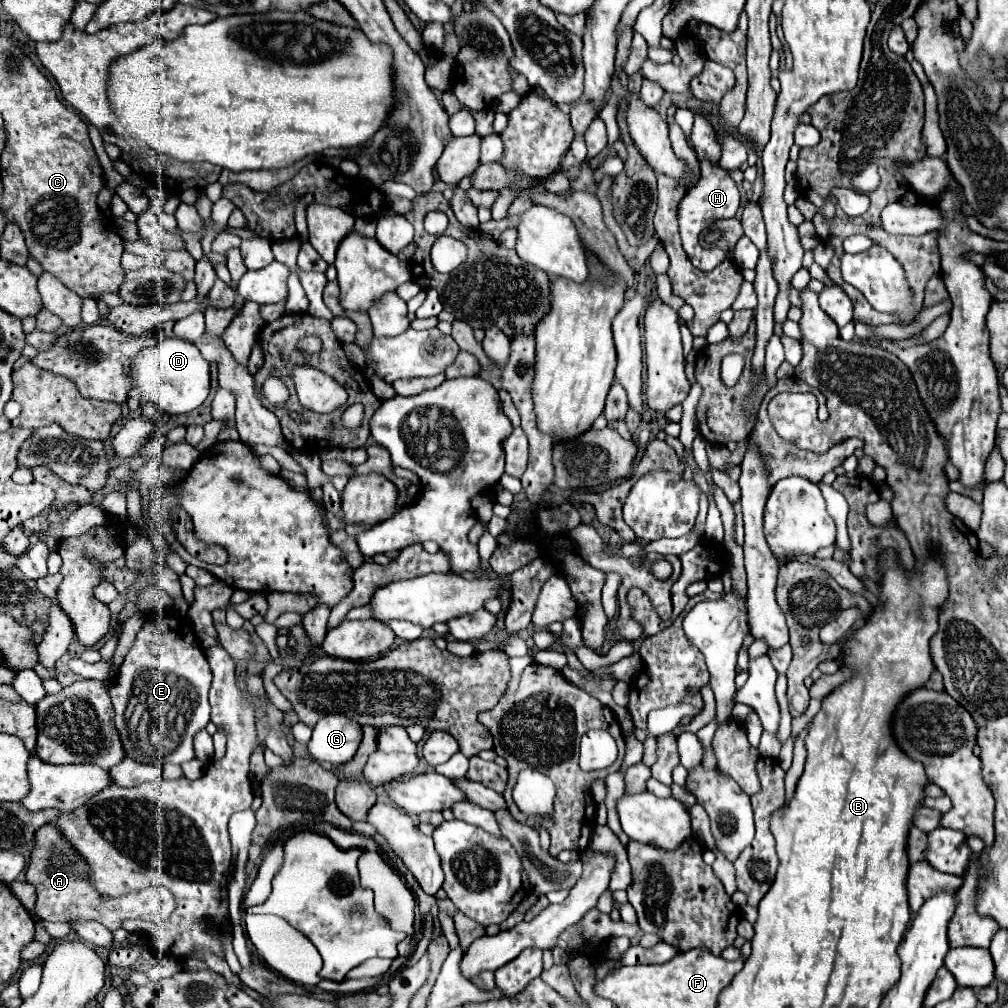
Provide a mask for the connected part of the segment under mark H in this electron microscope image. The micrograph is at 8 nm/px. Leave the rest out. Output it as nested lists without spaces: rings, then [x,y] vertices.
[[[700,161],[700,171],[702,171],[704,179],[700,179],[700,183],[696,187],[692,187],[692,191],[688,191],[678,205],[678,227],[680,227],[682,247],[694,267],[701,271],[711,271],[728,257],[728,253],[722,251],[720,247],[702,247],[700,233],[706,231],[706,227],[710,229],[716,221],[730,219],[736,215],[736,211],[740,207],[740,191],[736,187],[736,183],[730,179],[728,171],[724,171],[722,167],[714,167],[708,161]]]

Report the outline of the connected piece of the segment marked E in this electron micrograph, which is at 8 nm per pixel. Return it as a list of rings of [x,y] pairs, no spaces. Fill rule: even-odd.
[[[173,613],[164,616],[144,619],[110,689],[116,711],[114,723],[126,757],[148,765],[162,765],[164,761],[180,765],[194,759],[192,739],[210,721],[208,689],[212,671],[204,649],[190,625]],[[146,711],[150,719],[146,719]]]

